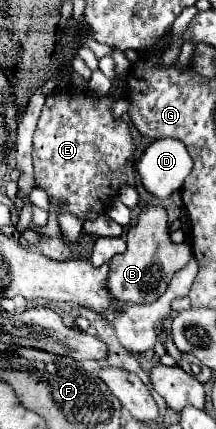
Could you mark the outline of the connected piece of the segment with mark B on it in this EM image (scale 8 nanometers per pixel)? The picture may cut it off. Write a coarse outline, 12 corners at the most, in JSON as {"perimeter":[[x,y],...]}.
{"perimeter":[[145,205],[107,287],[123,303],[151,303],[193,259],[169,239],[167,209]]}

